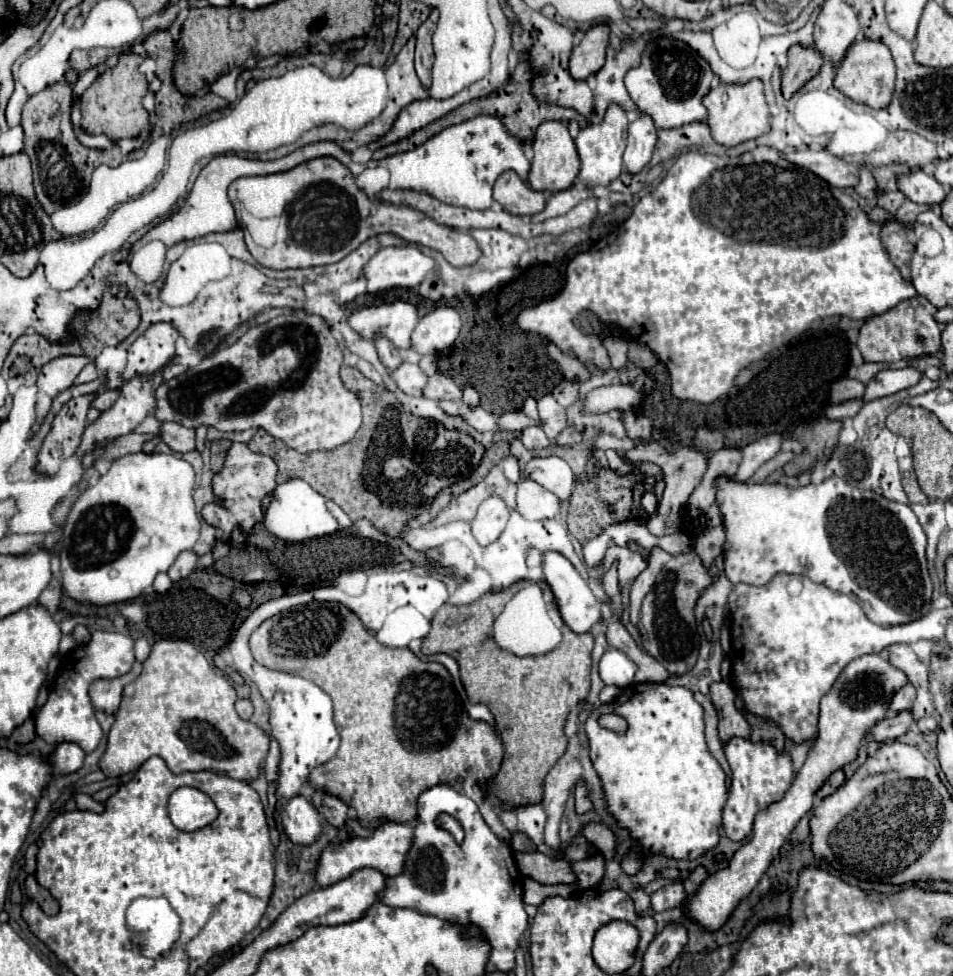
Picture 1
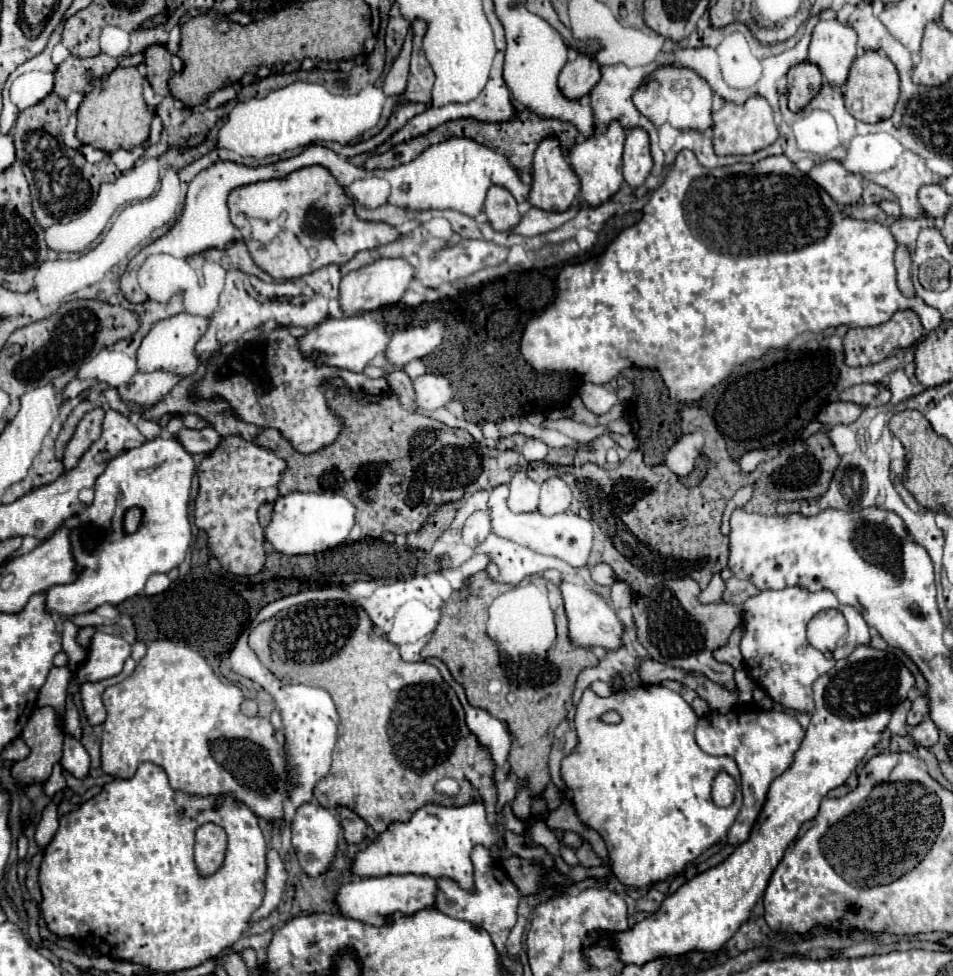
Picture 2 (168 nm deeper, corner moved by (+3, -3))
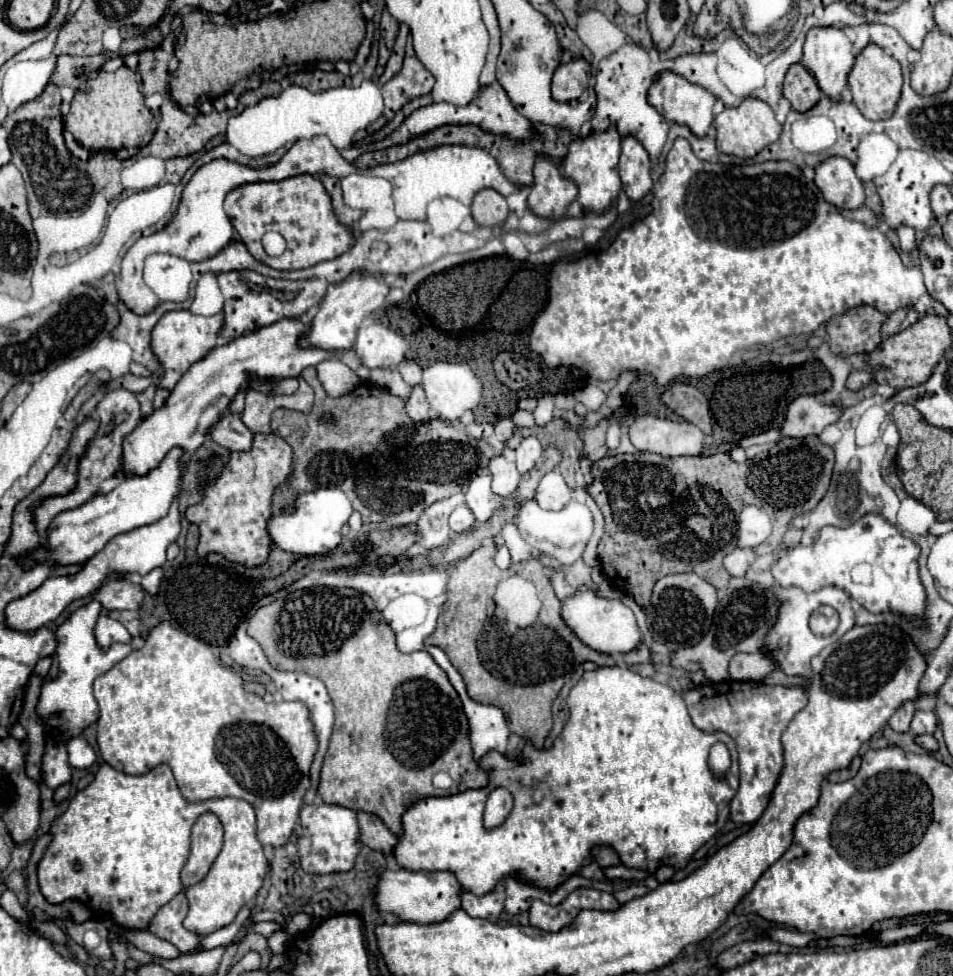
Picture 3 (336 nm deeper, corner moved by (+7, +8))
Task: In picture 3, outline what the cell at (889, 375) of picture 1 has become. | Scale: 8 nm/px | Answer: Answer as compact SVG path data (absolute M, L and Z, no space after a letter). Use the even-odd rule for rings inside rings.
M804 395L790 403L786 421L782 425L782 435L786 437L806 437L820 435L824 427L836 423L844 407L840 403L824 403L816 395Z

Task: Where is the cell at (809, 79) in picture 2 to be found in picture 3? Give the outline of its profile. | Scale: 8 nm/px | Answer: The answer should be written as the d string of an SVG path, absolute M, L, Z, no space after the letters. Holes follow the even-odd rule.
M796 63L786 73L784 97L792 103L792 109L802 113L808 111L822 97L822 91L812 73L804 65Z

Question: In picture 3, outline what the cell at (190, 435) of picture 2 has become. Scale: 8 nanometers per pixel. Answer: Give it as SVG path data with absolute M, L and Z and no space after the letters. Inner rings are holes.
M226 413L222 415L210 431L210 437L214 443L228 451L248 451L252 445L252 431L244 427L240 417Z

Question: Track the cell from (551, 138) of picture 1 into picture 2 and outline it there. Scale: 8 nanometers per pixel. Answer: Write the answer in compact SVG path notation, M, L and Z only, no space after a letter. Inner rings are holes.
M546 138L538 144L538 150L534 154L534 176L532 178L534 178L534 182L532 182L532 192L528 196L528 202L534 208L546 210L546 212L564 212L578 198L580 180L574 174L574 170L570 168L570 164L564 160L560 144L554 138Z

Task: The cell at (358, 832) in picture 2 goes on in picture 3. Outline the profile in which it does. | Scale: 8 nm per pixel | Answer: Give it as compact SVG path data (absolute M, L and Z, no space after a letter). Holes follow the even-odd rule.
M358 813L358 827L360 827L360 841L370 849L378 851L392 851L398 843L398 837L392 835L386 825L372 813Z

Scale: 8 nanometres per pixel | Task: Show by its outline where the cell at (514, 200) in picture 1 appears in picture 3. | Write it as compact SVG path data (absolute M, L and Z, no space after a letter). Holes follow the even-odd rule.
M482 189L472 201L472 215L480 227L496 227L508 219L506 197L494 189Z

